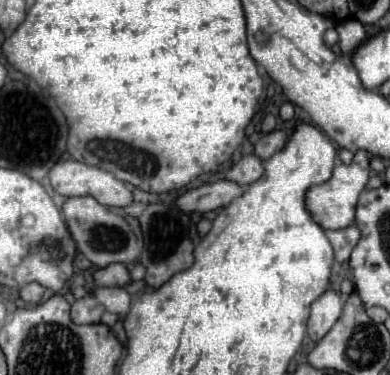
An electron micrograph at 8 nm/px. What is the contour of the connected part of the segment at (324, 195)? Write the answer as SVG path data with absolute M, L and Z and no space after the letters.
M358 150L350 164L336 164L330 180L322 184L314 184L306 192L306 210L310 212L312 220L324 230L340 230L340 228L352 226L356 202L368 182L368 174L370 174L370 166L368 166L368 156L364 150Z

